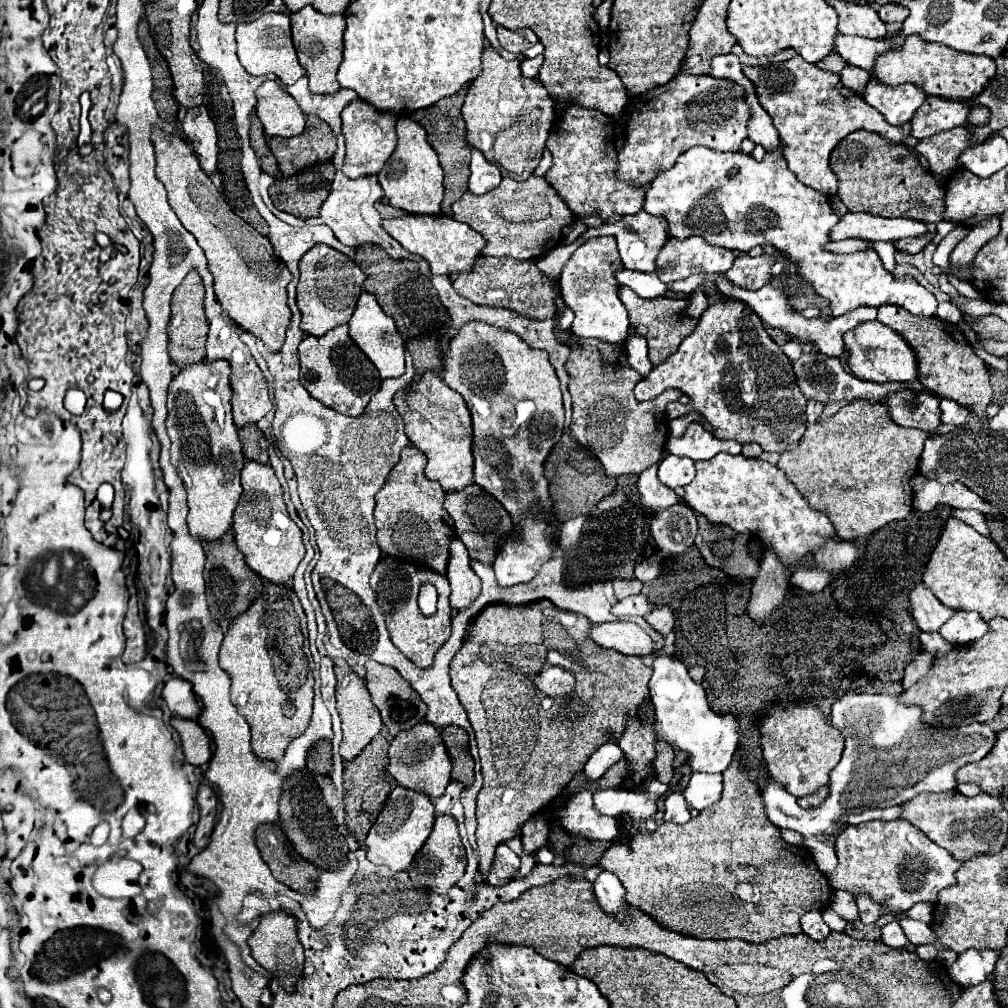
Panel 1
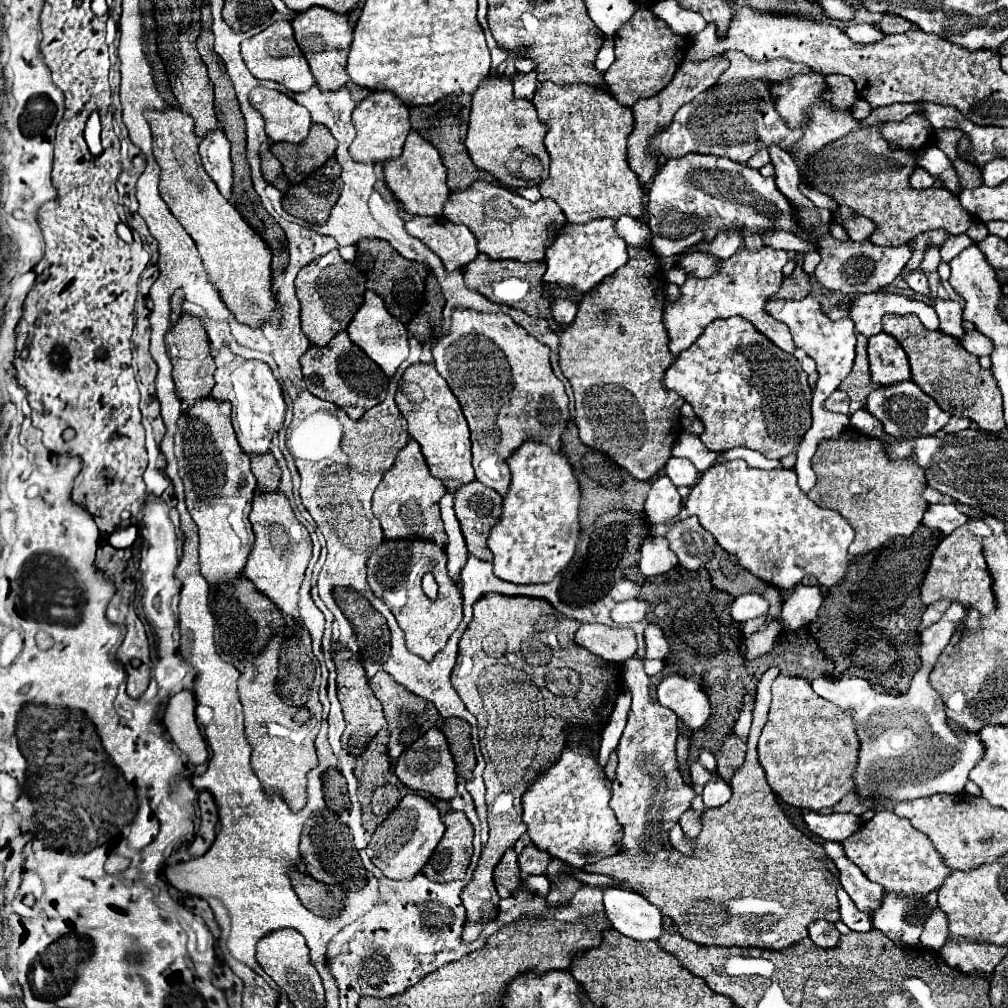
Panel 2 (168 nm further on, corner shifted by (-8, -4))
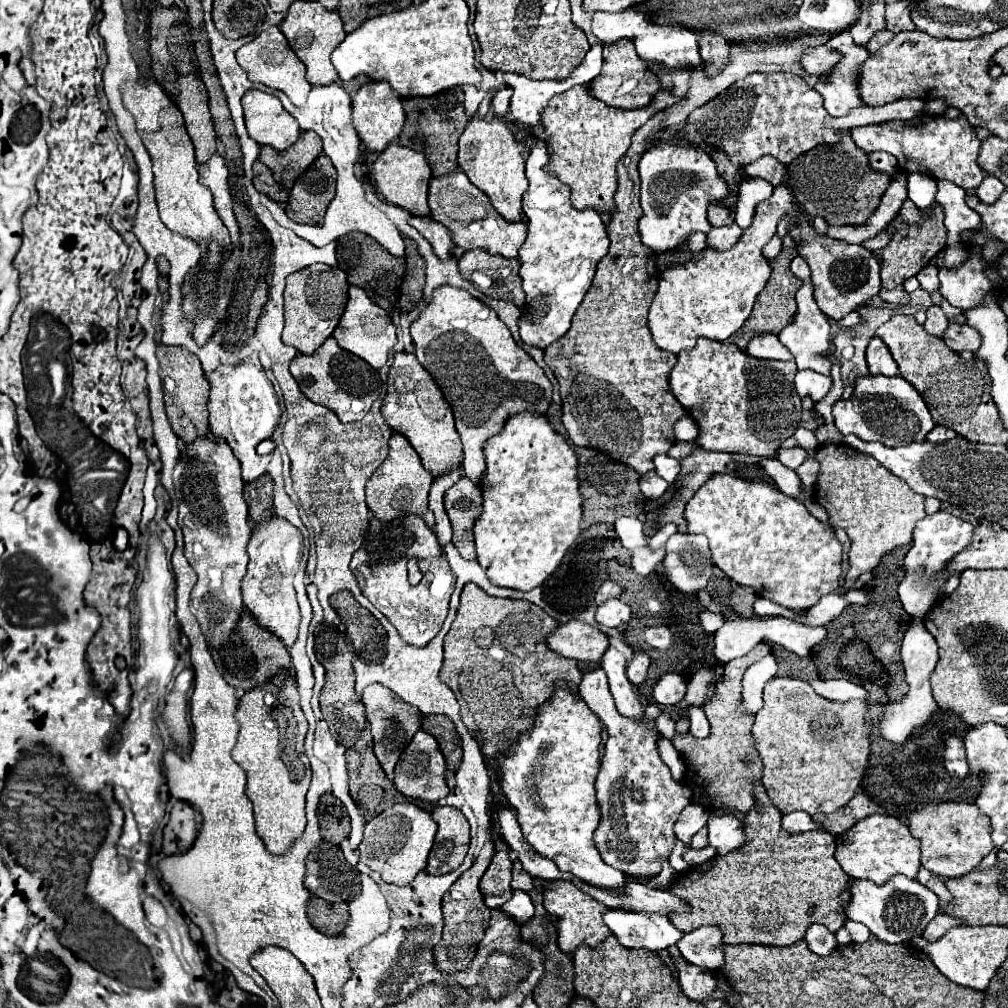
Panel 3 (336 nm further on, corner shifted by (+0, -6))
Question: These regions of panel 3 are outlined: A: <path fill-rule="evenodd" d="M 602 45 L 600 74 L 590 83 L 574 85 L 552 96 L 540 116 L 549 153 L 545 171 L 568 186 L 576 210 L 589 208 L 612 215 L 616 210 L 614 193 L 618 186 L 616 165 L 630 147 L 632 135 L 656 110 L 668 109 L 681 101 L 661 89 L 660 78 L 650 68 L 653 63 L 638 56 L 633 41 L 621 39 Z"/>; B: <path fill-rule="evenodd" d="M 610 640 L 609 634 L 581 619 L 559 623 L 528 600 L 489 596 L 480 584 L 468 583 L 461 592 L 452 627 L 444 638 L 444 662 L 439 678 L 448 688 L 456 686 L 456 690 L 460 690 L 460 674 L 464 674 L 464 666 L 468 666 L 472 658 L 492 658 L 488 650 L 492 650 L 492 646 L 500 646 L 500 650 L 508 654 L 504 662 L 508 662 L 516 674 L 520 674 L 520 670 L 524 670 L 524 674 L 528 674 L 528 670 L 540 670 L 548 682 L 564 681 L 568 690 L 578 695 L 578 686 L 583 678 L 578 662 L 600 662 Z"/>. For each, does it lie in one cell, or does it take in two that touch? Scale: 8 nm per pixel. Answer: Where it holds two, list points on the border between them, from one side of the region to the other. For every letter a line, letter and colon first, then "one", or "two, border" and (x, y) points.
A: two, border (587, 84), (588, 91), (607, 105), (628, 109), (642, 107), (660, 88)
B: two, border (559, 623), (546, 638), (547, 646), (561, 656), (575, 658), (578, 661)

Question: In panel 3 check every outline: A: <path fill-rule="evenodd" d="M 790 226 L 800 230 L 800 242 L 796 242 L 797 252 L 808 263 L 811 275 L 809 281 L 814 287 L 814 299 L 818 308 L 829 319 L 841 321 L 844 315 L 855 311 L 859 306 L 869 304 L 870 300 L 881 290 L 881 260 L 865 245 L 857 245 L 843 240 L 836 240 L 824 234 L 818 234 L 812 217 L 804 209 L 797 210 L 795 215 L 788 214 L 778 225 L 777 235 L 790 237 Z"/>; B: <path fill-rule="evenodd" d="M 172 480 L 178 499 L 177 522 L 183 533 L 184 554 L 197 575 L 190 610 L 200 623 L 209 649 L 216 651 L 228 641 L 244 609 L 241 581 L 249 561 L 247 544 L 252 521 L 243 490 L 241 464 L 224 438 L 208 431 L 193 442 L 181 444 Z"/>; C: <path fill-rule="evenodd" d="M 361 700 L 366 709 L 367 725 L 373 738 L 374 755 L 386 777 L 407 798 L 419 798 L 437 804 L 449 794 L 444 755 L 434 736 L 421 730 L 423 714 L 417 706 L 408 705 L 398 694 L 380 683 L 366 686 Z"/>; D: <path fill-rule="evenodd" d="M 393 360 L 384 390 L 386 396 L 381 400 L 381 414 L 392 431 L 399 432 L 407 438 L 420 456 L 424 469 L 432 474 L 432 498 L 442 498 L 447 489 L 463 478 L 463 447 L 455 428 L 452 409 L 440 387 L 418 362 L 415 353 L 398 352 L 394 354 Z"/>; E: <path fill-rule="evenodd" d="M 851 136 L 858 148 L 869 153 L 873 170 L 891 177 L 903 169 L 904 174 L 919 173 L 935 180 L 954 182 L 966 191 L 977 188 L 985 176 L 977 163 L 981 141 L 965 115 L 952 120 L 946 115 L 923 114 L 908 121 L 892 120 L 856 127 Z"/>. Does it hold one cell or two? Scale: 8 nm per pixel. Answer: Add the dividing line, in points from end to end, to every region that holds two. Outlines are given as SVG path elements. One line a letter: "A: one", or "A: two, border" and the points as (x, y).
A: one
B: one
C: two, border (420, 730), (407, 743), (395, 763), (392, 775), (393, 780)
D: two, border (460, 467), (455, 466), (445, 474), (440, 474), (434, 479)
E: two, border (869, 153), (890, 153), (896, 159), (899, 168)

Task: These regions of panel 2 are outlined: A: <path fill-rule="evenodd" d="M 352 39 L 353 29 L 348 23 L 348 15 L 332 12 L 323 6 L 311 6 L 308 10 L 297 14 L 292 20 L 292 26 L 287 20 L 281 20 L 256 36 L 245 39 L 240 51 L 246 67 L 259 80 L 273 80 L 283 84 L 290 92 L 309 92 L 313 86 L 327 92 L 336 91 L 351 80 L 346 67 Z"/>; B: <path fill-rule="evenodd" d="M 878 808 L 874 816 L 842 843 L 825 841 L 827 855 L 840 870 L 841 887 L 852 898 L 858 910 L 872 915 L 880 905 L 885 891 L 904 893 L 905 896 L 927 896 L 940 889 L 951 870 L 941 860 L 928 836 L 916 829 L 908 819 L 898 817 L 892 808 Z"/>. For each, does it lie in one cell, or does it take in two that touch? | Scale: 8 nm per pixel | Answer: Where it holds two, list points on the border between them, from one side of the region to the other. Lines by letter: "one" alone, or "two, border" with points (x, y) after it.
A: two, border (292, 26), (293, 37), (309, 65), (315, 85)
B: two, border (841, 843), (846, 857), (884, 891)

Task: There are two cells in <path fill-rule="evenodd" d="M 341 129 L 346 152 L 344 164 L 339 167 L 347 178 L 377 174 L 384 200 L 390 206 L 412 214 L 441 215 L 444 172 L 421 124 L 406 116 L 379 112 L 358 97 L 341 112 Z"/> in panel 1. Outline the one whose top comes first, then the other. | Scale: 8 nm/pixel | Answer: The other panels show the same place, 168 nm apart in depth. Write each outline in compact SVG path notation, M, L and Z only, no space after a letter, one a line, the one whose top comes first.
M359 97L344 108L341 112L341 129L344 133L346 152L344 164L339 167L347 178L356 180L363 176L379 174L396 148L397 121L398 115L379 112L372 104Z
M401 116L395 127L397 145L377 174L378 182L385 194L384 200L394 208L412 214L441 215L440 204L445 192L444 172L438 153L428 142L426 130L412 118Z

